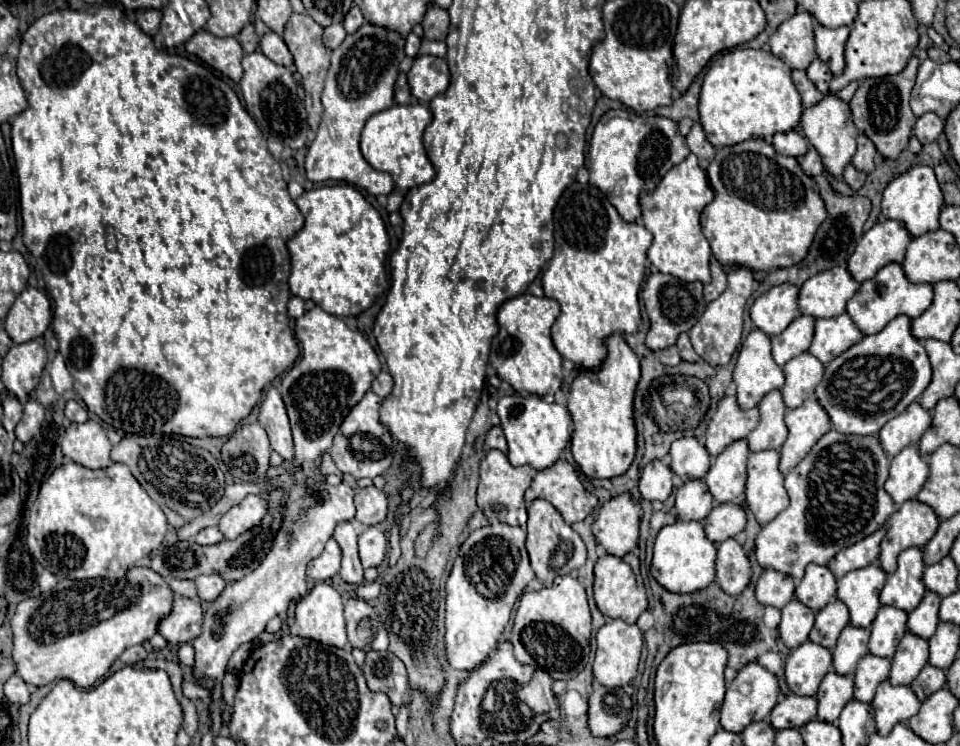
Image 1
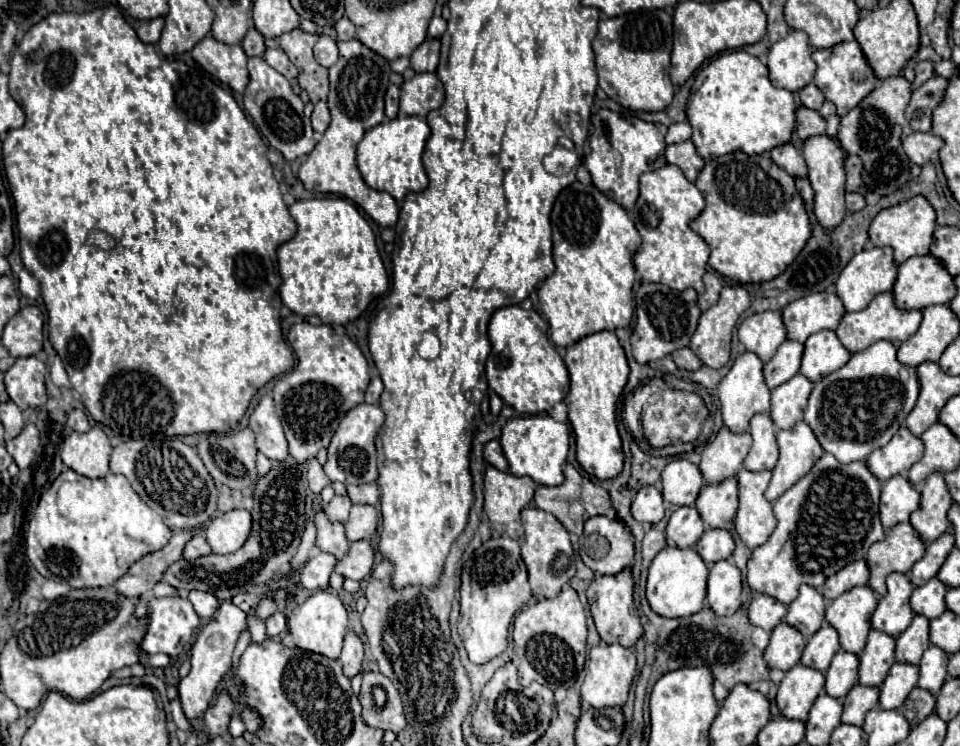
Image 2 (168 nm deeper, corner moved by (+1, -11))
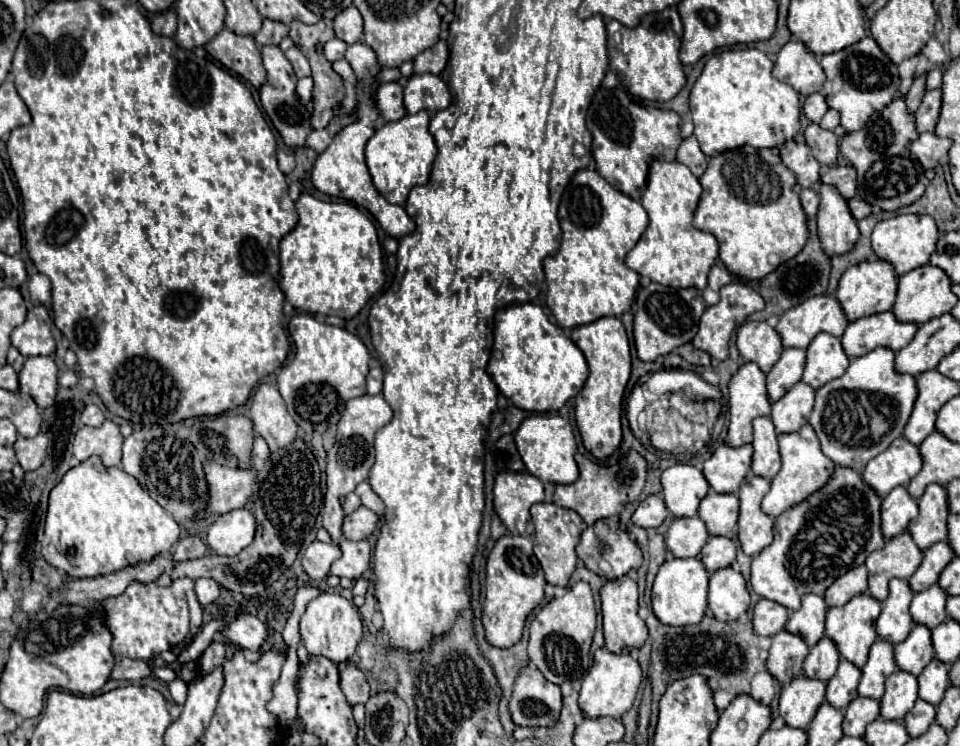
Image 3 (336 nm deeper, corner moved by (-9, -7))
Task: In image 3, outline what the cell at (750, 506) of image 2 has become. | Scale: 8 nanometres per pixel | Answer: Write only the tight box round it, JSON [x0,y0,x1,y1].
[738,474,774,556]

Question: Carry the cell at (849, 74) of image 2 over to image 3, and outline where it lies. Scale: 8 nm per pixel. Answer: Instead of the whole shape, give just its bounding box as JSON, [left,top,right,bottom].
[820,36,900,132]

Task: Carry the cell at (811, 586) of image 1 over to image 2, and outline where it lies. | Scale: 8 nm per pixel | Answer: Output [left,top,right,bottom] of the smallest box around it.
[784,584,826,638]

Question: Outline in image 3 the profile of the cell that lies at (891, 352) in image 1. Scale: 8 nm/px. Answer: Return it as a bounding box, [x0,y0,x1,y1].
[810,346,918,472]

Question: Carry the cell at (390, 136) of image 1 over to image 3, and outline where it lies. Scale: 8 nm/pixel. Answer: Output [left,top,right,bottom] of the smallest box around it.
[366,112,438,206]

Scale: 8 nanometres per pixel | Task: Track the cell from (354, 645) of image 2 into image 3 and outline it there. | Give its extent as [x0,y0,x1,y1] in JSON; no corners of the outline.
[338,662,370,704]

